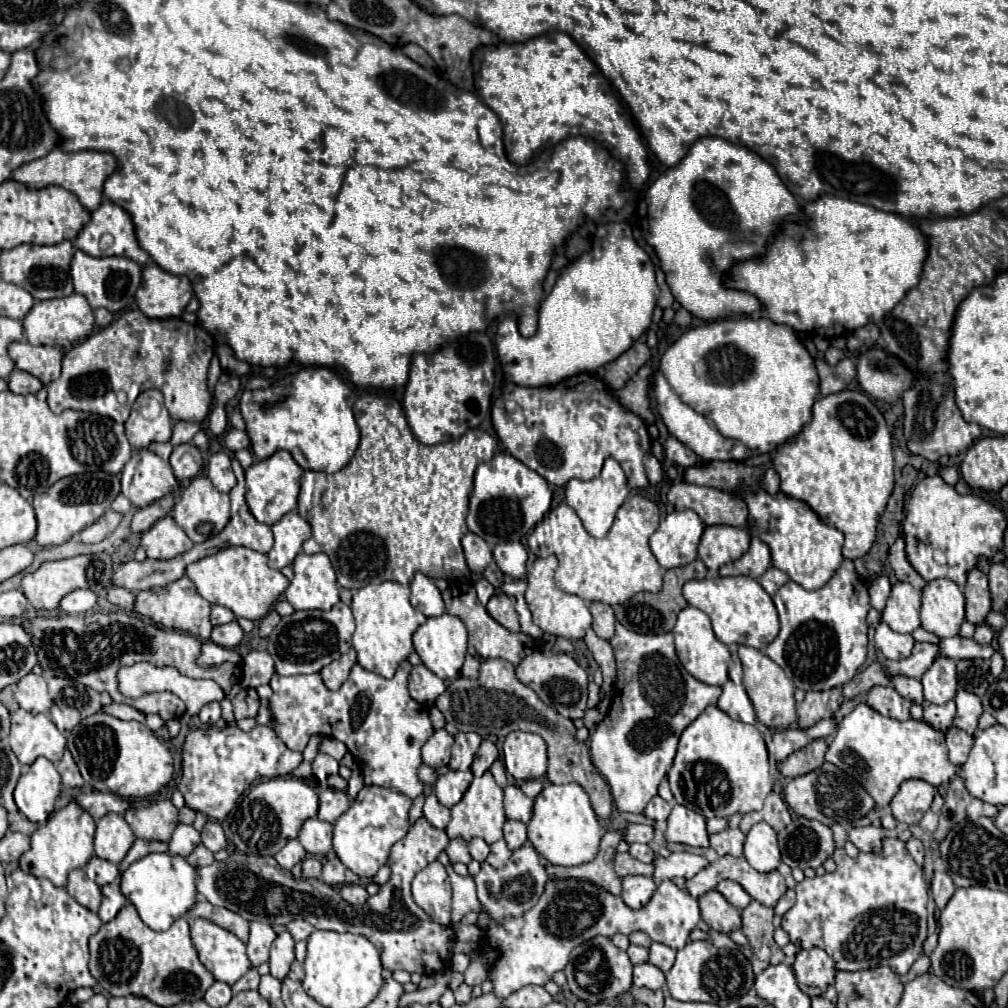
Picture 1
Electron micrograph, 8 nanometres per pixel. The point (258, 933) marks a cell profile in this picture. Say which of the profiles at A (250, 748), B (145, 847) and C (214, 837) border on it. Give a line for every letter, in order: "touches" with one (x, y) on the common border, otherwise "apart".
A: apart
B: apart
C: apart

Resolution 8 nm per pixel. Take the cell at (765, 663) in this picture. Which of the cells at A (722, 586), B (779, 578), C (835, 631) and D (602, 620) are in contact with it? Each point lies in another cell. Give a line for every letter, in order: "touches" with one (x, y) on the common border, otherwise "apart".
A: touches (751, 647)
B: apart
C: touches (782, 668)
D: apart

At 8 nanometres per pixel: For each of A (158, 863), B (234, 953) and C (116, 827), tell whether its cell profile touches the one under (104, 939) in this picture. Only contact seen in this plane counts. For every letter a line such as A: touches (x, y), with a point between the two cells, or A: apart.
A: touches (148, 925)
B: touches (196, 950)
C: apart

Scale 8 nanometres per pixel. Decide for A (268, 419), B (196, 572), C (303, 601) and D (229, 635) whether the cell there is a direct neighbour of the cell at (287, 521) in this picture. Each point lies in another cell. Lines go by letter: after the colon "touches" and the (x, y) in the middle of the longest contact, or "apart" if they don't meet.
A: apart
B: touches (269, 565)
C: touches (295, 557)
D: apart

